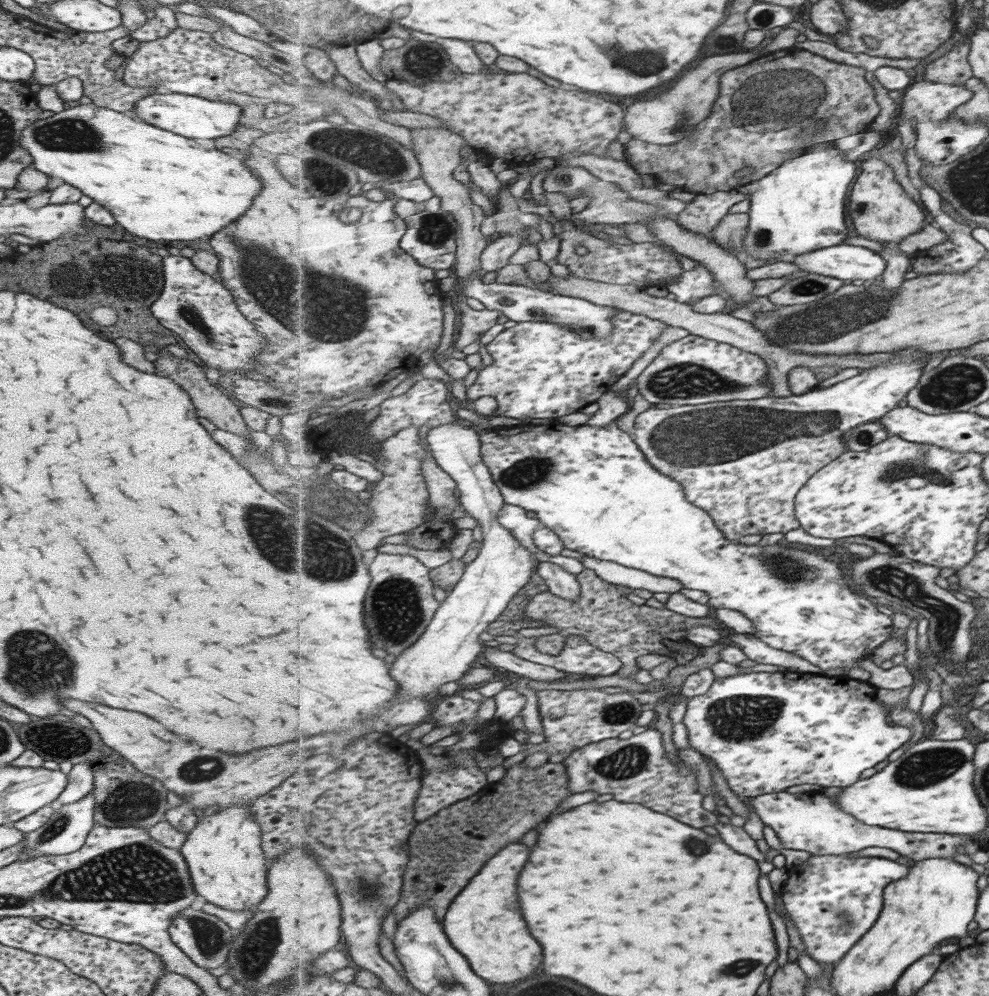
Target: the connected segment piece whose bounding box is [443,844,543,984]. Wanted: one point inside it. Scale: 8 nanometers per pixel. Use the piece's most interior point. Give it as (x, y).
(485, 921)

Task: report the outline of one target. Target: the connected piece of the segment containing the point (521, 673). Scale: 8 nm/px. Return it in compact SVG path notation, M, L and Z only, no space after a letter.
M489 646L485 658L490 666L504 668L506 671L513 672L519 677L543 680L545 682L565 679L565 671L525 660L517 656L513 650L503 651Z

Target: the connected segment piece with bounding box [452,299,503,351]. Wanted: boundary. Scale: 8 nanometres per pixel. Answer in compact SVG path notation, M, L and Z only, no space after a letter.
M465 300L459 301L461 308L461 327L459 336L453 342L454 350L463 350L469 344L477 342L481 334L485 334L489 328L497 324L503 312L499 310L473 310Z

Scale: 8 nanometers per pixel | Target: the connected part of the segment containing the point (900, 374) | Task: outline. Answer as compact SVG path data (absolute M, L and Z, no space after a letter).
M917 346L911 347L911 349L901 349L901 351L891 354L893 354L892 361L884 362L873 368L864 369L861 374L855 377L829 386L829 388L816 389L808 394L791 395L787 398L775 397L771 394L768 397L755 400L732 400L687 406L673 405L667 409L653 407L638 416L634 432L634 441L638 443L639 449L645 454L647 461L659 472L674 478L683 485L686 496L689 498L691 504L707 510L716 520L719 530L722 530L729 540L737 542L739 538L743 538L743 536L747 536L747 534L763 535L777 534L777 532L787 534L791 532L791 530L797 530L802 527L796 514L796 499L800 491L806 486L807 482L811 480L811 477L813 477L815 473L818 473L822 468L825 468L825 466L831 465L831 462L834 462L837 458L845 454L845 452L849 451L844 436L846 436L851 429L858 428L858 426L866 423L879 421L884 416L887 416L894 408L898 408L899 402L905 400L911 391L919 385L925 373L924 368L927 366L927 362L923 365L919 360L923 360L929 353L923 353L923 351L919 349L919 346Z

